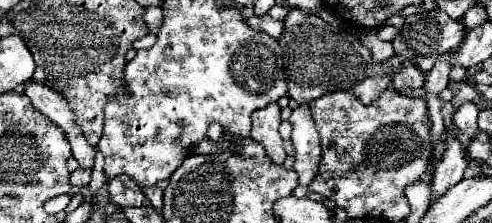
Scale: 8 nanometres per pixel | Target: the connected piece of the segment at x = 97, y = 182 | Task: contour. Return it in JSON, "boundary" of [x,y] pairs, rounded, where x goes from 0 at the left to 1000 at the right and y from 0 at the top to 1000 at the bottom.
{"boundary":[[[195,659],[195,749],[187,758],[187,812],[183,812],[183,857],[187,865],[199,865],[199,848],[207,839],[215,821],[215,803],[211,803],[211,695],[199,677],[199,659]]]}

